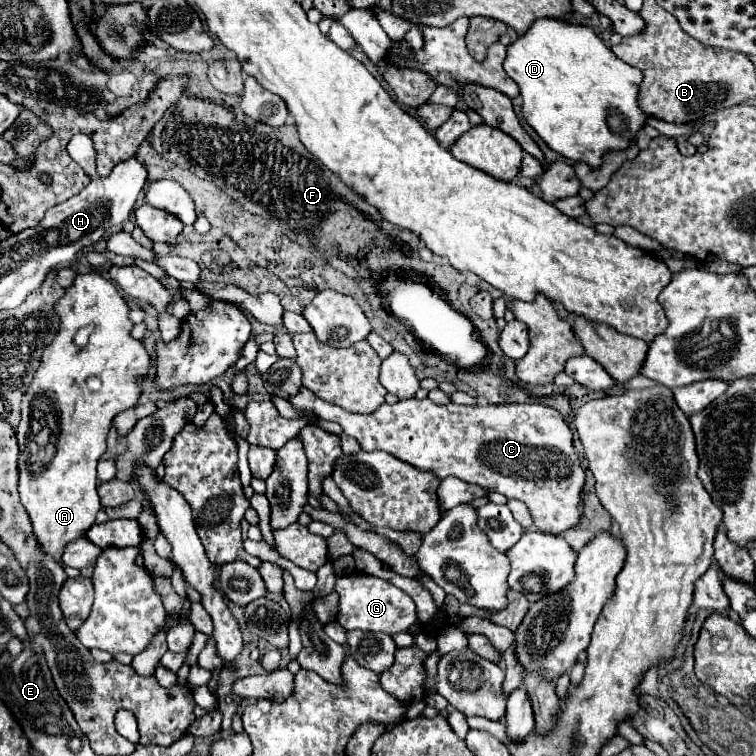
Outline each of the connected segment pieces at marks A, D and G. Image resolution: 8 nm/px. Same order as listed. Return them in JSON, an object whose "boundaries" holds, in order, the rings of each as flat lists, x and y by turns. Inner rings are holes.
{"boundaries":[[[98,273,78,275,72,287,66,289,64,297,56,303,56,311,60,315,60,331,46,347,42,355,42,365,34,373,30,387,22,397,22,421,16,431,20,445,18,491,22,505,30,515,38,545,42,547,42,551,46,551,46,555,52,555,56,563,62,565,62,551,66,543,84,537,86,531,94,525,96,513,102,509,100,497,96,493,96,463,106,451,106,435,112,419,138,401,138,377,148,373,150,355,144,351,140,341,130,337,132,323,128,319,128,305,122,293,112,281,106,281],[84,325,94,325,94,333,84,347,78,347,74,343,74,335],[48,425,54,425,54,429,48,431]],[[550,17,534,21,524,35,508,45,504,71,520,87,524,101,522,117,526,123,546,141,550,149,564,155,566,159,584,161,596,167,602,163,602,155,606,151,626,149,628,143,636,137,636,131,646,121,646,115,636,103,642,73,620,61,588,25]],[[350,573,350,575,338,575,336,577,336,587,334,591,338,593,338,615,336,621,346,629,346,631,382,631,386,635,396,635,396,633,408,633,412,625,418,623,416,617,416,607,410,595,406,595,402,589,386,583,384,579,366,575,366,573]]]}

